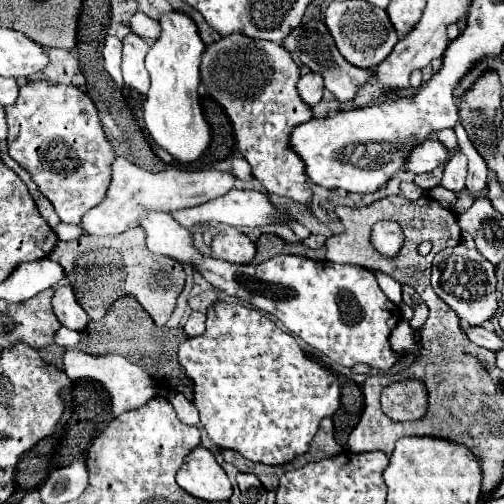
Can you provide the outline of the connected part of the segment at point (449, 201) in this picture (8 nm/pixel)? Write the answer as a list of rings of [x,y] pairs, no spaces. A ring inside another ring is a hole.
[[[443,186],[431,188],[431,190],[429,190],[429,196],[431,196],[441,208],[445,208],[445,210],[453,210],[455,200],[457,200],[457,194],[451,192],[451,190],[447,190],[447,188],[443,188]]]

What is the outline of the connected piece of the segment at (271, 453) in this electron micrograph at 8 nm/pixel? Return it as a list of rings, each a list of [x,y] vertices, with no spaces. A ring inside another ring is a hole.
[[[211,304],[207,308],[207,330],[201,336],[187,338],[179,344],[177,360],[193,380],[193,404],[201,414],[201,424],[209,438],[219,448],[235,450],[253,462],[287,464],[295,456],[305,454],[319,422],[333,416],[341,406],[341,388],[337,378],[317,360],[311,360],[291,334],[281,330],[261,310],[245,304]]]

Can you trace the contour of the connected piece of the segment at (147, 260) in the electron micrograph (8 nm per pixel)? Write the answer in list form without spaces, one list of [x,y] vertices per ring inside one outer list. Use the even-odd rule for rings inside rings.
[[[131,228],[117,236],[81,236],[73,242],[59,240],[49,258],[63,266],[77,302],[91,320],[101,320],[115,300],[129,296],[145,308],[157,326],[165,326],[183,290],[183,266],[177,264],[177,260],[149,252],[141,228]]]

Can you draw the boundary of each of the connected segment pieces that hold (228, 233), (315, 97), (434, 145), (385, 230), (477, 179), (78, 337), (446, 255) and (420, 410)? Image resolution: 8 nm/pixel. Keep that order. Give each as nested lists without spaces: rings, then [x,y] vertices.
[[[237,228],[221,230],[211,244],[211,254],[233,264],[247,264],[255,258],[257,246],[255,242]]]
[[[309,72],[309,74],[301,76],[301,80],[299,80],[299,84],[297,84],[297,90],[299,90],[299,96],[301,96],[309,106],[319,104],[319,100],[323,98],[323,92],[325,92],[325,84],[323,84],[321,74]]]
[[[427,140],[427,144],[421,144],[421,148],[413,150],[413,156],[409,156],[407,170],[421,174],[421,172],[431,172],[437,166],[443,166],[449,162],[449,150],[437,140]]]
[[[377,222],[373,226],[373,244],[383,256],[387,258],[397,256],[399,246],[403,244],[401,228],[395,222]]]
[[[461,122],[455,124],[455,134],[459,138],[459,146],[463,150],[463,154],[469,158],[469,174],[467,174],[467,188],[475,194],[481,194],[487,186],[487,176],[489,176],[489,170],[485,166],[485,162],[481,160],[479,152],[473,148],[473,144],[469,144],[469,136],[463,128]]]
[[[61,328],[55,336],[55,342],[63,348],[71,348],[71,346],[77,346],[81,340],[85,340],[87,334],[85,332],[75,332],[75,330],[69,330],[69,328]]]
[[[465,244],[445,248],[433,260],[431,286],[435,294],[445,304],[449,304],[451,310],[457,312],[461,324],[465,326],[481,326],[485,320],[491,320],[495,316],[499,308],[495,298],[495,284],[495,266],[485,260],[477,250],[469,250]]]
[[[407,378],[383,388],[381,404],[383,412],[399,422],[419,420],[427,412],[429,394],[419,378]]]

